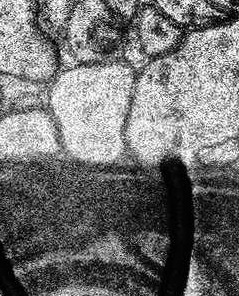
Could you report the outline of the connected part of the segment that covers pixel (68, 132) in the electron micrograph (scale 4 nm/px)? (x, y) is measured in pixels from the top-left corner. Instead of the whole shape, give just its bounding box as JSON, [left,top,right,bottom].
[45,58,137,163]

